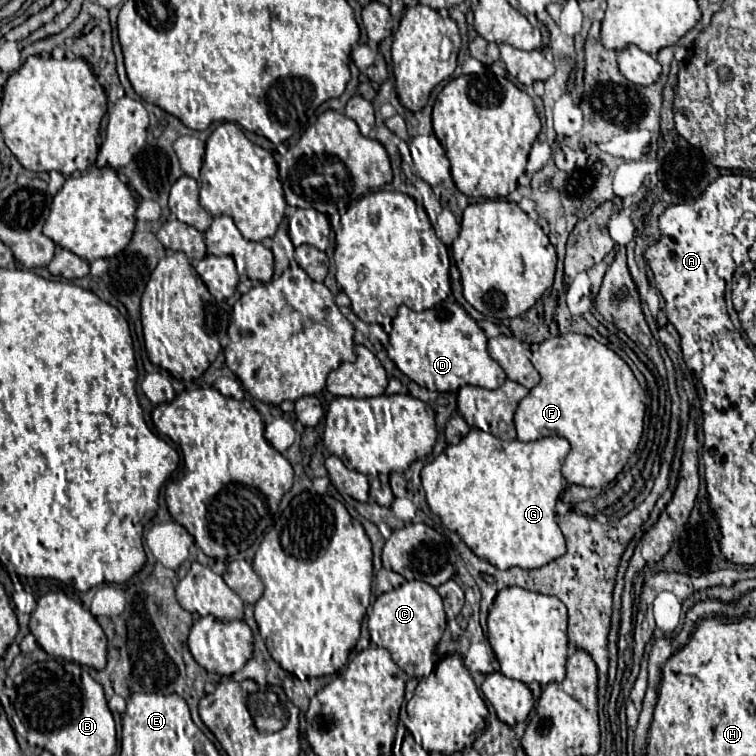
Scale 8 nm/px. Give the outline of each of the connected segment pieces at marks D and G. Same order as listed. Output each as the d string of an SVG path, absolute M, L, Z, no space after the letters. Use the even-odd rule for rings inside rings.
M445 299L433 309L421 313L401 305L393 319L386 351L389 359L409 379L433 391L457 391L465 385L497 389L507 379L501 365L487 353L487 337L483 329L457 301L451 299Z
M471 429L467 437L463 437L463 441L459 441L457 445L447 445L445 451L431 463L427 463L421 471L421 481L423 481L423 489L427 495L427 505L429 509L443 521L443 525L451 531L455 531L465 543L467 547L483 561L489 561L491 565L495 565L497 569L511 569L511 567L521 567L521 569L539 569L547 563L551 563L553 559L561 557L565 553L565 539L563 533L559 529L559 525L555 523L555 503L559 499L559 493L563 491L563 475L561 475L561 465L565 461L569 453L569 441L563 437L543 437L531 443L523 443L523 441L501 441L499 437L485 433L481 429Z

